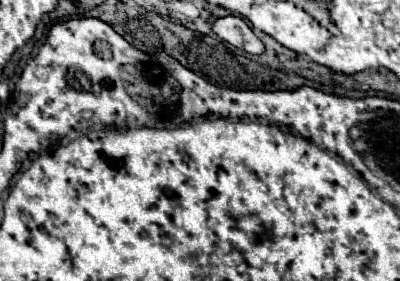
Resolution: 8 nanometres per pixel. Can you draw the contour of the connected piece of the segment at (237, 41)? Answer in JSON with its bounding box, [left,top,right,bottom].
[213,16,265,54]

